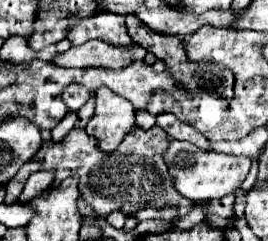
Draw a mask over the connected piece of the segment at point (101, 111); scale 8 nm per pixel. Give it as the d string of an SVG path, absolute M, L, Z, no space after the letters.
M99 87L95 93L95 101L95 115L87 123L85 131L91 137L97 137L101 147L113 151L117 143L121 143L125 133L135 125L135 109L127 99L115 95L109 87Z

